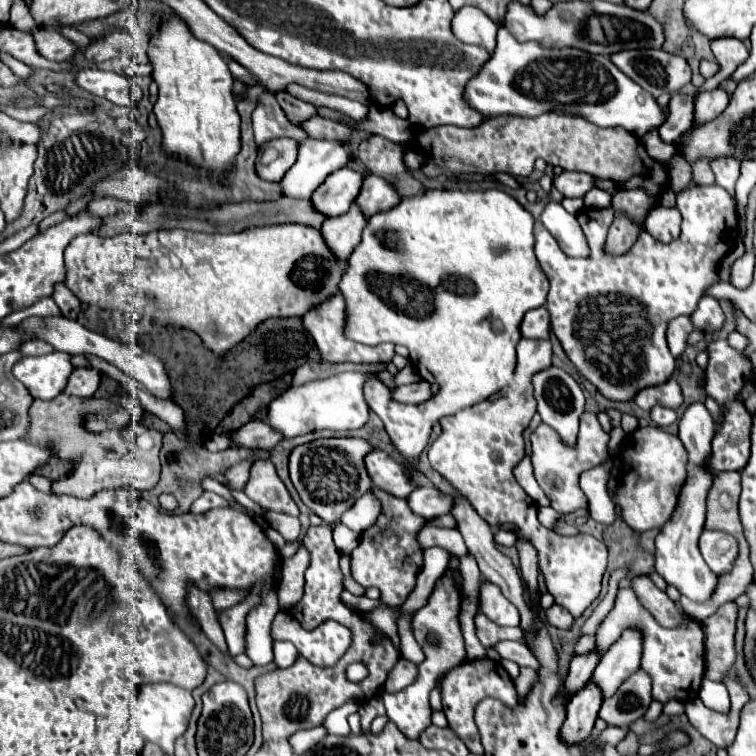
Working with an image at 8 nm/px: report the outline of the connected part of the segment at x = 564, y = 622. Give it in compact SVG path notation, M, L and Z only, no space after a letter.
M554 604L550 610L546 610L546 618L548 618L548 622L552 626L562 628L562 630L572 628L572 624L574 624L574 616L568 610L564 610L562 606L558 606L558 604Z

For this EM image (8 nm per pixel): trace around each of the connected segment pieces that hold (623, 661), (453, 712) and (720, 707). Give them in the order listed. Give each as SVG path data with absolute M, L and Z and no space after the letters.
M634 626L624 630L624 634L608 648L602 656L600 664L592 674L592 682L596 682L602 690L604 698L610 698L620 682L628 678L634 670L640 668L642 658L642 628Z
M488 658L464 662L464 664L452 668L442 680L442 702L444 702L442 710L448 718L450 728L460 736L460 740L464 740L464 744L468 746L468 750L472 754L484 752L482 744L480 744L480 734L478 734L476 724L474 724L474 708L486 696L494 696L498 700L504 700L504 704L508 704L508 706L518 704L518 694L516 694L514 682L508 676L508 672L500 666L500 662L494 662L494 660L488 660Z
M704 680L700 684L700 694L698 698L710 708L710 710L716 710L716 712L722 712L722 714L728 714L730 712L730 696L728 696L728 690L722 682L712 682L712 680Z

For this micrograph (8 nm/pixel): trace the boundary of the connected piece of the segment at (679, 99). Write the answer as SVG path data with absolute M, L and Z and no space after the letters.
M674 94L670 104L668 104L668 118L666 122L660 126L660 138L664 138L664 142L674 142L682 132L686 132L692 124L694 124L694 96L686 96L686 94Z

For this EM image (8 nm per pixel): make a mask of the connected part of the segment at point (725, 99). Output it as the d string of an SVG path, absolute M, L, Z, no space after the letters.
M722 88L700 92L700 96L696 98L696 122L706 124L714 120L718 114L726 110L728 102L730 102L730 94Z

